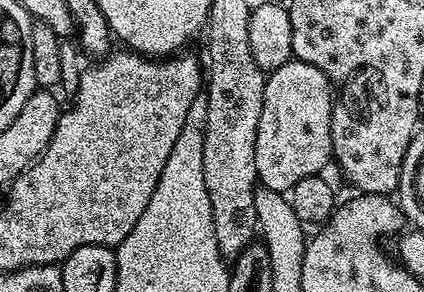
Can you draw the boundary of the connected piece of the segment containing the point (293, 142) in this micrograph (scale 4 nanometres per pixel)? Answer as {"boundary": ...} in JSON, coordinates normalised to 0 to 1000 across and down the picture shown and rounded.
{"boundary":[[[675,209],[663,229],[637,240],[625,264],[625,325],[616,366],[616,421],[606,421],[606,503],[601,507],[601,568],[611,589],[608,630],[675,664],[691,627],[729,613],[764,589],[781,531],[781,363],[785,308],[781,277],[738,216]]]}

